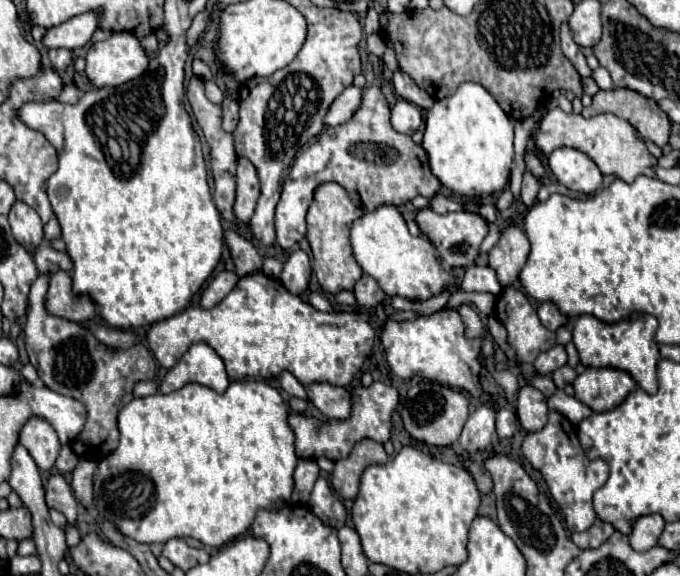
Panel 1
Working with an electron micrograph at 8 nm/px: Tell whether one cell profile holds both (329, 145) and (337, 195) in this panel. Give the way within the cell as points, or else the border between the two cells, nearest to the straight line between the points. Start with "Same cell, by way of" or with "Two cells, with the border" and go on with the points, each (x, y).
Two cells, with the border (306, 232), (306, 215), (313, 201), (313, 192), (320, 183), (338, 182), (341, 186), (345, 187), (345, 190), (358, 192), (365, 210)

